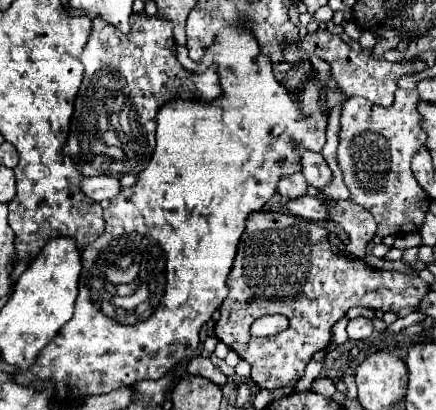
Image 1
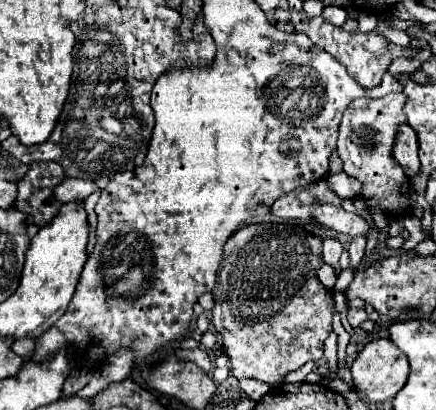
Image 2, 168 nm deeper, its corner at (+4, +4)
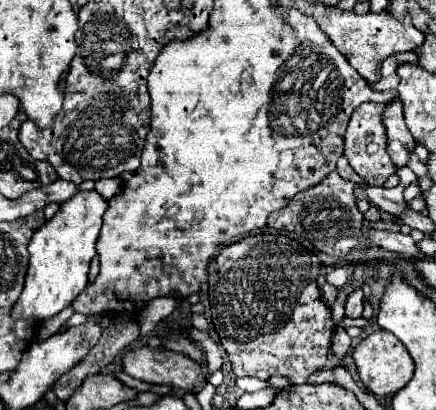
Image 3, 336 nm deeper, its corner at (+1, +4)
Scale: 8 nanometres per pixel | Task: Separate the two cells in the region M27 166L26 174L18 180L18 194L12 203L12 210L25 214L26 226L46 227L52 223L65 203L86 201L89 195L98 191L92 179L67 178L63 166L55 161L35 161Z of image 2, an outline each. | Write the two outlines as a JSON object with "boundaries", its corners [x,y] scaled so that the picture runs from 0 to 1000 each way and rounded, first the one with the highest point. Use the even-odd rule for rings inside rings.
{"boundaries":[[[[80,393],[62,405],[60,424],[41,439],[41,473],[28,512],[57,522],[60,551],[99,556],[119,544],[144,507],[147,498],[126,483],[124,468],[154,427],[144,405],[126,393]]],[[[151,434],[126,456],[124,471],[126,483],[149,498],[197,490],[216,466],[225,466],[225,456],[211,437]]]]}

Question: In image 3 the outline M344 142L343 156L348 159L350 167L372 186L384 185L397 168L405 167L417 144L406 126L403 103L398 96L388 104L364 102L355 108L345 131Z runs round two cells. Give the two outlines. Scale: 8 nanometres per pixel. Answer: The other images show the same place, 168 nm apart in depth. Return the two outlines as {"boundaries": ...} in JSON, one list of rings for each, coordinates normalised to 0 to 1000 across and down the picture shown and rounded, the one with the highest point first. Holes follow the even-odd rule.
{"boundaries":[[[[913,234],[888,254],[885,268],[876,273],[876,295],[888,332],[888,373],[899,398],[908,410],[929,407],[956,346],[931,307],[924,251]]],[[[835,249],[814,263],[803,283],[789,329],[787,380],[798,388],[803,407],[821,422],[842,449],[876,454],[894,427],[908,417],[894,378],[888,373],[888,332],[876,295],[876,273],[885,268],[888,254],[862,249]]]]}

